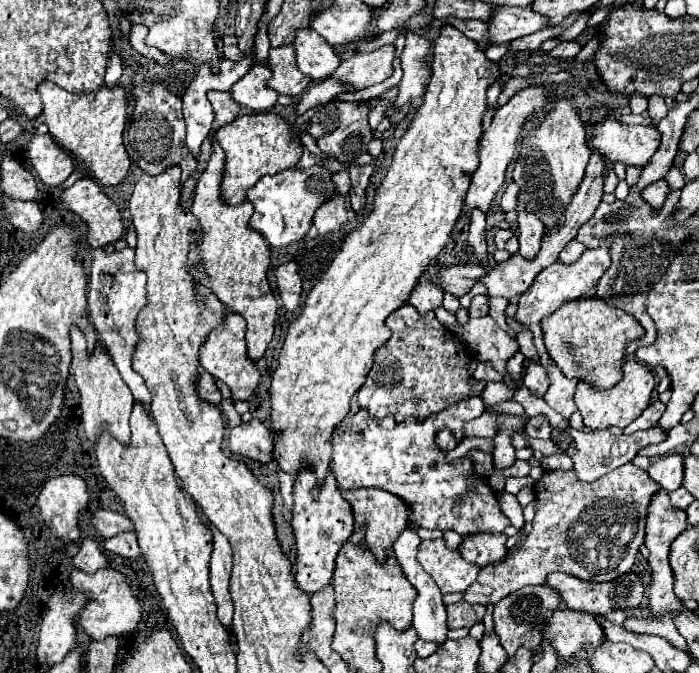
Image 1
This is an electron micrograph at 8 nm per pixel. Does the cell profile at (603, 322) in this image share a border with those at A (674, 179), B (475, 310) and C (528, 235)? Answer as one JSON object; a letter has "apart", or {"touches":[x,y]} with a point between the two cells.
{"A":"apart","B":"apart","C":"apart"}

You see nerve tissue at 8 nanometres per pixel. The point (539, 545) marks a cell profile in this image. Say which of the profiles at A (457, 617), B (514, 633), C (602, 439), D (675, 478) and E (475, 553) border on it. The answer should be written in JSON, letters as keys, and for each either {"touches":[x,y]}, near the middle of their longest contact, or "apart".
{"A":{"touches":[473,604]},"B":{"touches":[516,590]},"C":{"touches":[599,477]},"D":{"touches":[653,480]},"E":{"touches":[490,564]}}

